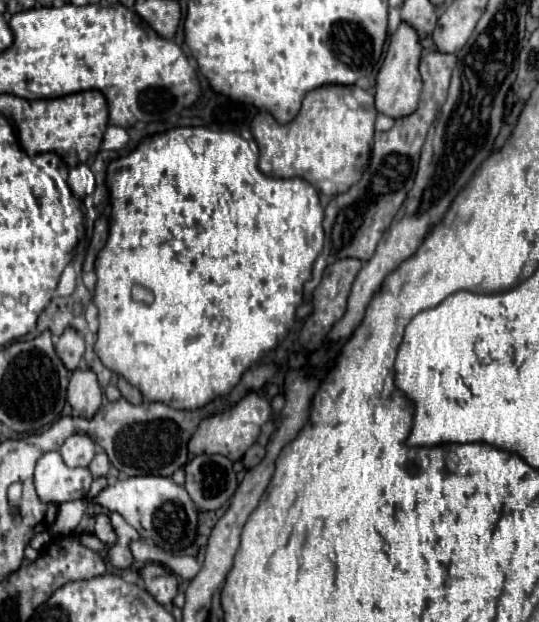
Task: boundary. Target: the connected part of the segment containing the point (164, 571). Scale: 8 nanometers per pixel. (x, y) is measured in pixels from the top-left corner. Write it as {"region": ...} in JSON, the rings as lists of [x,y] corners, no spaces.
{"region":[[[147,564],[141,570],[141,580],[145,590],[163,606],[173,602],[177,594],[177,578],[163,564]]]}

